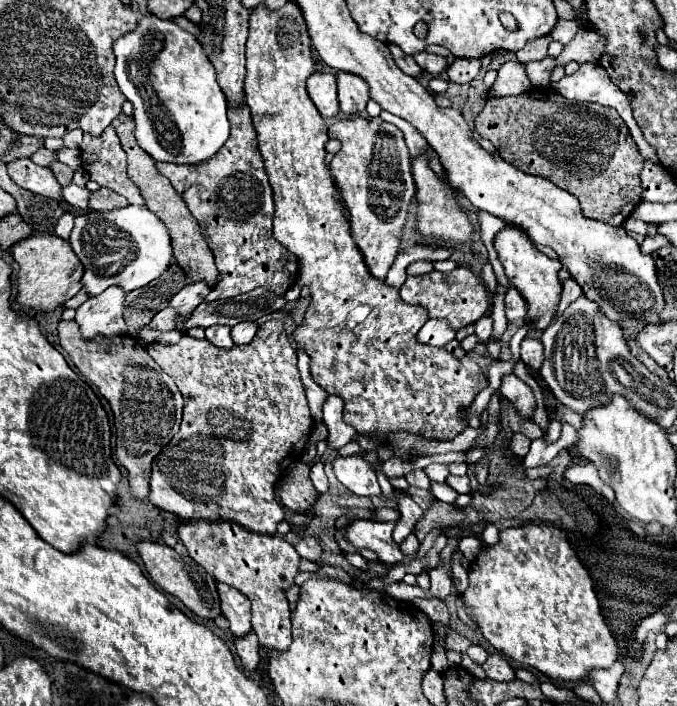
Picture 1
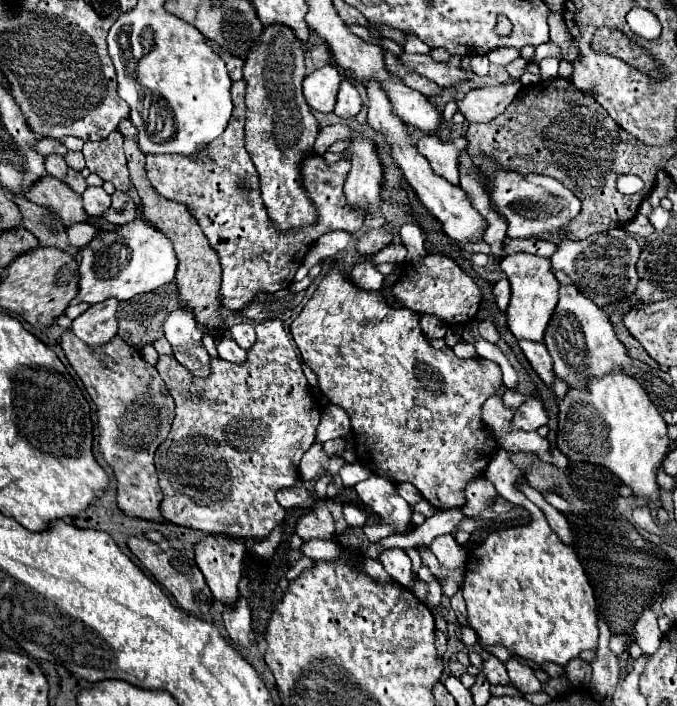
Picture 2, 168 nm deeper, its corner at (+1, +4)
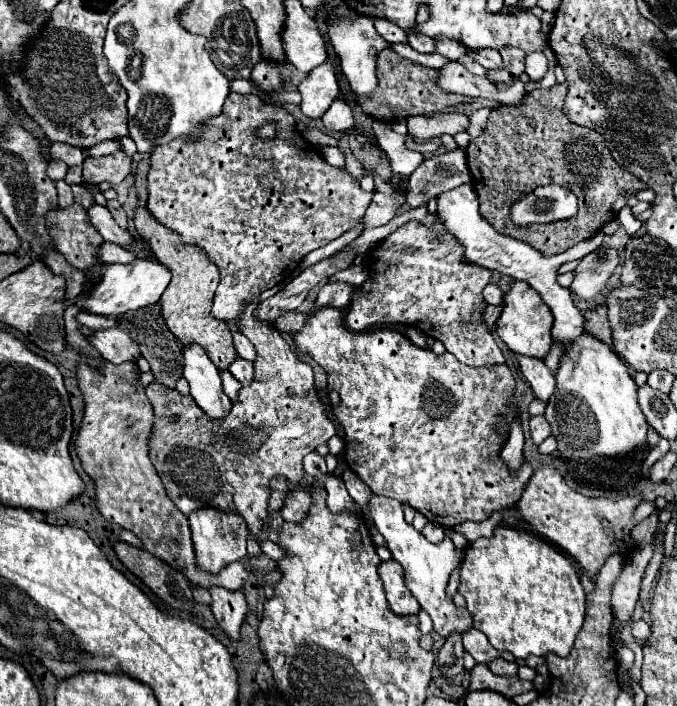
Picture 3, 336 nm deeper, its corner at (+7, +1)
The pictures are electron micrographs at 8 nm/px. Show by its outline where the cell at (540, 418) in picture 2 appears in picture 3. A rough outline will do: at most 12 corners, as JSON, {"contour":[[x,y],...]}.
{"contour":[[530,417],[530,435],[540,445],[550,435],[544,417]]}

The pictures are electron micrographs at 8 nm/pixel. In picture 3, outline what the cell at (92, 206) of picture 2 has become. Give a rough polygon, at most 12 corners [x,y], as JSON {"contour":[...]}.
{"contour":[[106,205],[88,209],[92,225],[104,241],[126,247],[132,235],[116,225]]}

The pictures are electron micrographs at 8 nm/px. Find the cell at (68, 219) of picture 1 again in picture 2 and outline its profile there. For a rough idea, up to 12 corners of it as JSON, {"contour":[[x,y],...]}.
{"contour":[[92,224],[70,226],[70,244],[82,248],[98,236]]}

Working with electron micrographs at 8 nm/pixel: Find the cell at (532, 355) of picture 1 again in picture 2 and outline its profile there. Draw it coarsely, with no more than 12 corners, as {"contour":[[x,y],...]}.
{"contour":[[520,340],[534,372],[552,388],[556,376],[544,344]]}

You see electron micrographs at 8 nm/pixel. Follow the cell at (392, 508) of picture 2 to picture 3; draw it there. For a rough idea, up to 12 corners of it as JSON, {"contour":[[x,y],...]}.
{"contour":[[400,501],[368,509],[408,589],[448,637],[472,627],[444,591],[460,565],[446,529],[434,545],[406,523]]}

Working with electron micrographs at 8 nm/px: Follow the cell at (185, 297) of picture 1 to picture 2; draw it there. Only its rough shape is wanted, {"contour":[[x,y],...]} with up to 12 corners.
{"contour":[[180,306],[164,320],[174,358],[194,376],[210,376],[204,330]]}

